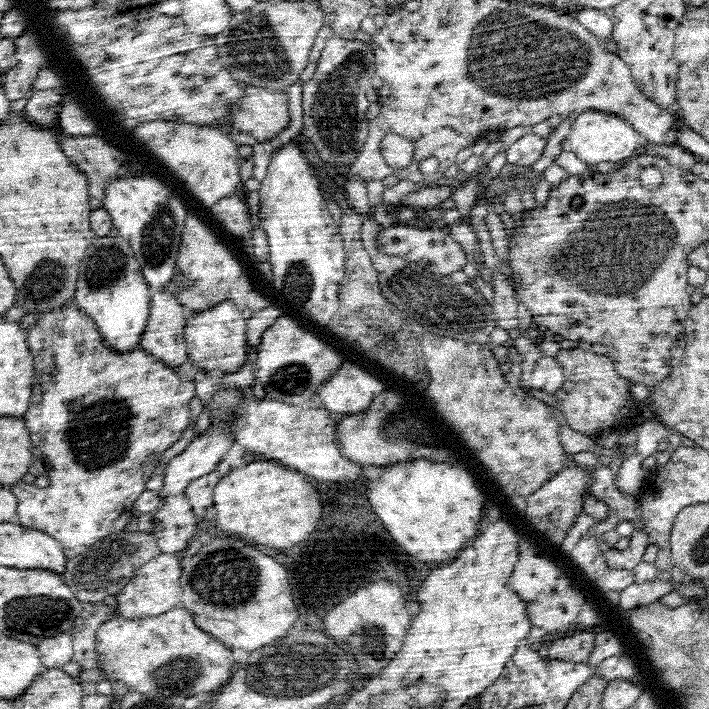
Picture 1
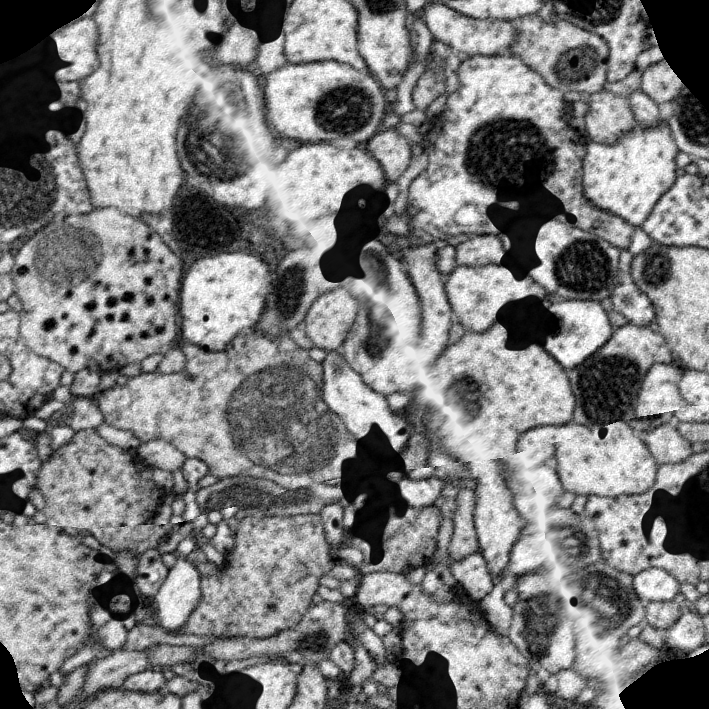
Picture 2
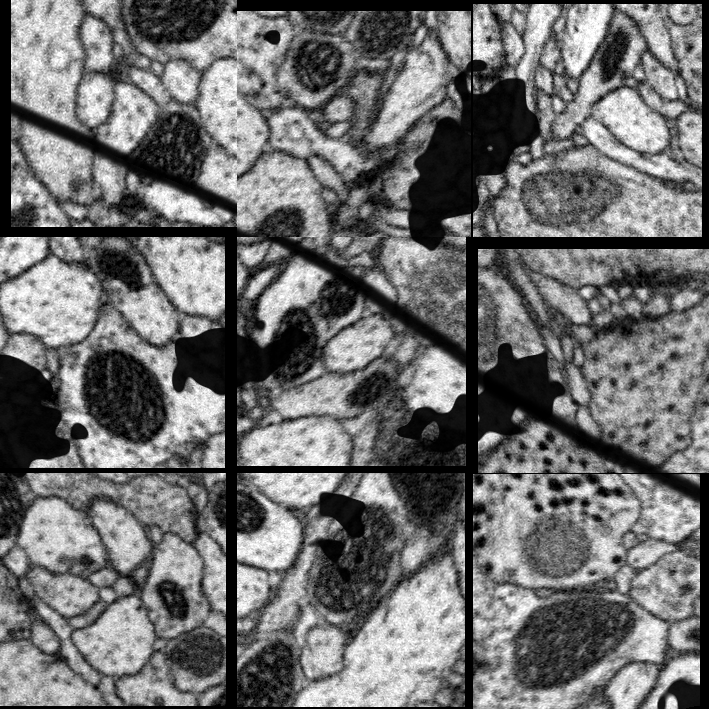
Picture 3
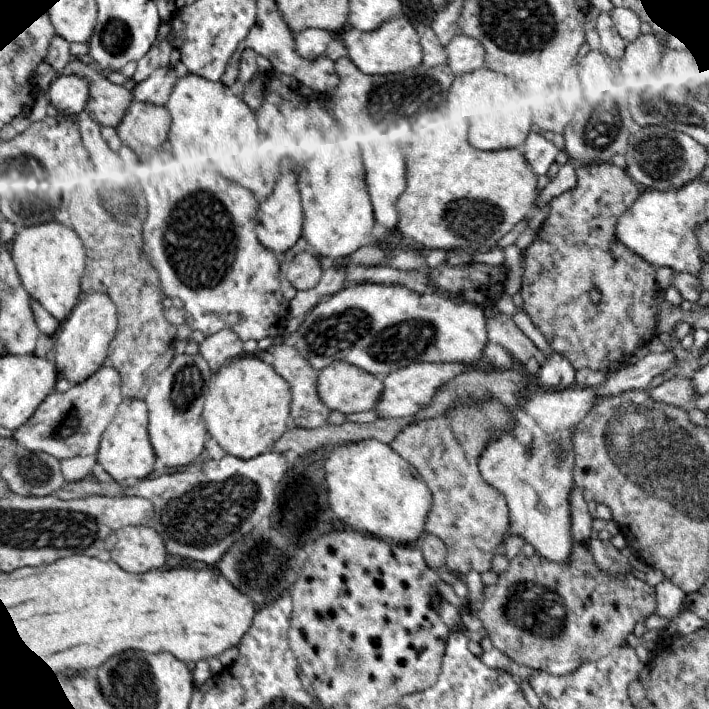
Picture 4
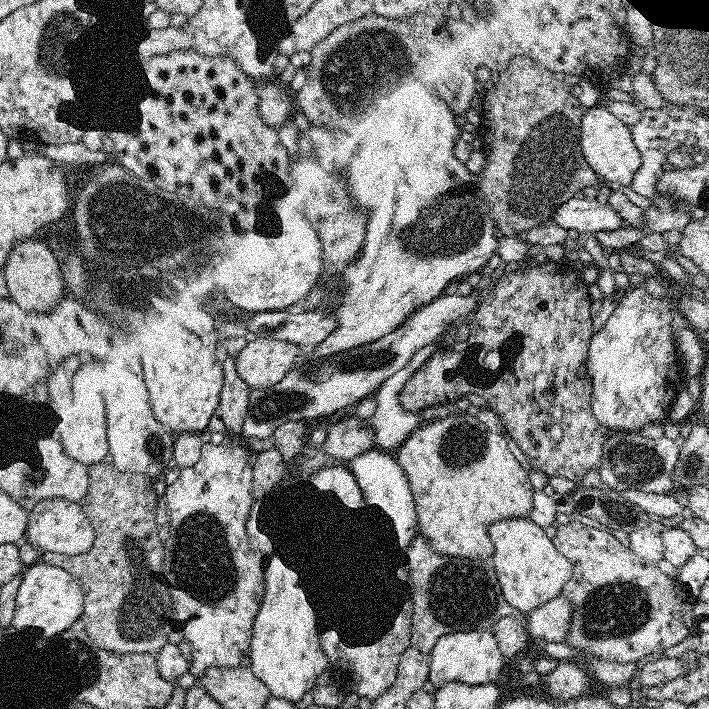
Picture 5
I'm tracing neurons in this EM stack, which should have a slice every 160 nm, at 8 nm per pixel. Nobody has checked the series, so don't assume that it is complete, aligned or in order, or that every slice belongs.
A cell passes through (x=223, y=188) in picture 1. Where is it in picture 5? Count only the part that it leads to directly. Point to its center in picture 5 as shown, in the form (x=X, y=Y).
(x=533, y=571)

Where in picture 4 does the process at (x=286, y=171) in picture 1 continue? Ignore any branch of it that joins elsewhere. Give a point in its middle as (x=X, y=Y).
(x=407, y=392)

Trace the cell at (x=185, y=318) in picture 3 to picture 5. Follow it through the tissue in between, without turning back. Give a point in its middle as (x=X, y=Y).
(x=268, y=469)

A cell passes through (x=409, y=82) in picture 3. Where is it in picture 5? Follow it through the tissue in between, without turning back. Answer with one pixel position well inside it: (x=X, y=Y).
(x=632, y=371)

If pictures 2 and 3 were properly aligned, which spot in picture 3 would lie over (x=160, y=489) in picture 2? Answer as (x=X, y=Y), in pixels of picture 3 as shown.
(x=594, y=344)

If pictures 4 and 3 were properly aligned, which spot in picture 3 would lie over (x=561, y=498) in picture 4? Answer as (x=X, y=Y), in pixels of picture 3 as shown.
(x=571, y=315)

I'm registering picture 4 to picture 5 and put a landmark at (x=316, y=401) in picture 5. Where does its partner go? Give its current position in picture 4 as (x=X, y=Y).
(x=364, y=318)

